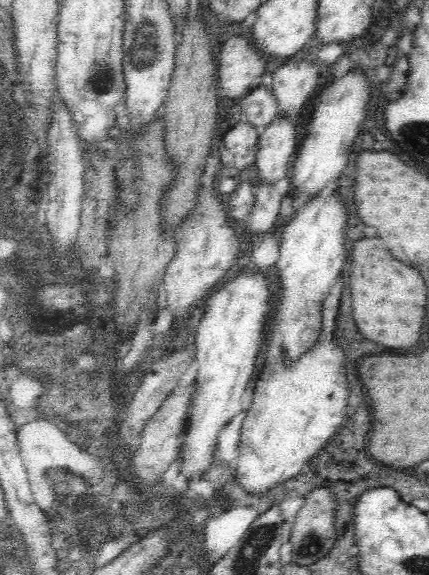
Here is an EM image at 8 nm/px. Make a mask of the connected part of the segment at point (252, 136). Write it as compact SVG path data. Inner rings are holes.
M243 120L229 128L219 151L220 164L233 174L245 169L255 160L258 138L259 132Z

